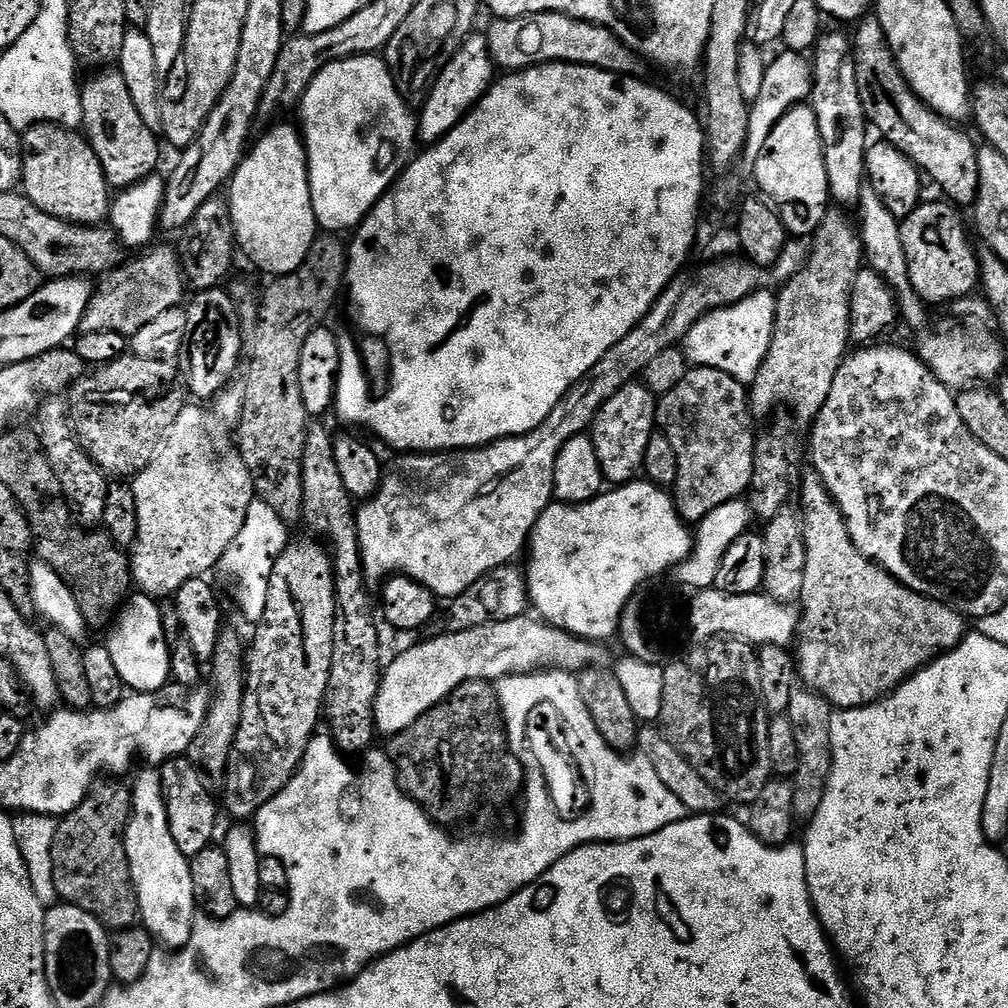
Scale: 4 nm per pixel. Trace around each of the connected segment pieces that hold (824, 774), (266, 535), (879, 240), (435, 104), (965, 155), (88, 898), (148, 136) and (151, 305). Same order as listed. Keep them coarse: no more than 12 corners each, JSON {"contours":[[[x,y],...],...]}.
{"contours":[[[807,686],[790,694],[798,742],[794,810],[811,821],[832,769],[828,699]],[[257,498],[218,572],[250,624],[265,614],[289,529]],[[860,191],[863,259],[892,287],[908,324],[926,305],[912,289],[900,221]],[[484,34],[469,36],[418,112],[431,146],[494,83]],[[875,14],[855,25],[864,117],[953,205],[975,205],[975,144],[904,81]],[[108,778],[57,823],[57,897],[109,930],[140,920],[124,831]],[[100,70],[80,89],[82,132],[109,185],[157,171],[161,141],[126,78]],[[177,249],[129,259],[95,285],[81,333],[131,338],[181,307]]]}

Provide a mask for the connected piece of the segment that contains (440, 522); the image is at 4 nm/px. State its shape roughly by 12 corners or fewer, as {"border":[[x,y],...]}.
{"border":[[681,271],[532,432],[400,454],[359,505],[364,575],[460,596],[525,551],[554,462],[707,312],[783,286]]}

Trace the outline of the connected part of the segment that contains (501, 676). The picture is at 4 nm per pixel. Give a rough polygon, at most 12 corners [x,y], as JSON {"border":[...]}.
{"border":[[523,615],[387,661],[377,733],[395,738],[475,680],[605,663],[603,643]]}

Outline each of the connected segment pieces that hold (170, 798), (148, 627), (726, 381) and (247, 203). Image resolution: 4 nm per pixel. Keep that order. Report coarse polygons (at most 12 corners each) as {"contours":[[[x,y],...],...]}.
{"contours":[[[186,758],[159,769],[170,834],[186,857],[216,836],[213,793]],[[129,595],[106,632],[125,689],[156,692],[172,674],[164,616]],[[689,367],[659,397],[678,454],[674,499],[695,526],[747,493],[749,389]],[[272,128],[226,192],[239,251],[288,276],[318,235],[301,133]]]}

